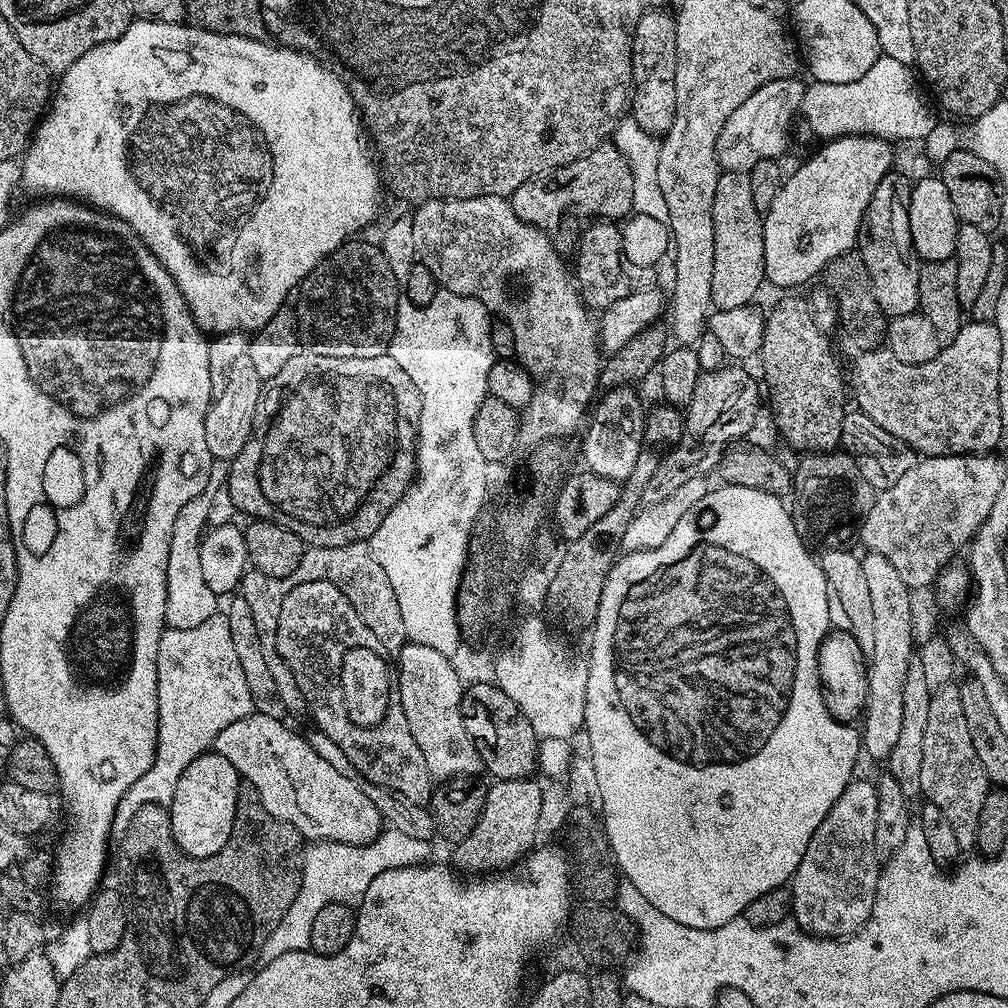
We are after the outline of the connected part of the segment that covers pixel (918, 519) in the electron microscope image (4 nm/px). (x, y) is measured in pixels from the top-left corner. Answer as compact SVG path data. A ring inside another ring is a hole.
M952 453L918 460L893 486L881 489L870 506L870 514L858 529L865 549L882 554L909 590L931 587L950 556L960 551L976 535L990 514L1004 478L992 474L988 454Z

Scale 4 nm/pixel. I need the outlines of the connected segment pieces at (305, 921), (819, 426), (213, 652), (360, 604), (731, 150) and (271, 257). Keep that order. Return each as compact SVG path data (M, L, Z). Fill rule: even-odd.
M393 828L381 831L369 844L332 841L311 843L304 852L303 876L298 894L281 919L282 922L286 922L286 938L290 938L290 948L286 948L286 953L310 950L310 926L323 906L330 904L345 904L351 908L358 906L374 878L389 865L388 856L412 856L408 858L426 856L430 852L430 845L429 839L412 838ZM416 854L420 856L414 856Z
M788 294L785 300L780 300L772 308L772 313L767 313L766 321L764 323L764 344L760 347L758 353L759 359L764 359L764 380L766 385L766 392L772 395L772 412L776 415L776 428L780 431L780 436L785 440L789 449L795 450L800 454L811 454L813 452L830 452L833 451L840 444L840 435L842 434L842 426L840 423L844 420L846 405L844 405L844 384L846 388L846 376L840 373L840 364L836 361L836 352L832 349L832 344L828 341L829 333L825 329L818 326L816 316L812 312L811 303L807 299L804 300L800 294Z
M217 614L206 618L202 626L190 626L190 630L165 627L158 646L158 720L160 729L156 739L156 760L142 774L140 784L152 792L171 794L178 790L178 778L182 770L194 762L203 752L215 745L218 734L226 726L238 722L238 718L251 716L254 709L250 698L250 686L246 686L246 674L242 674L242 662L234 650L234 638L230 638L230 622L227 615Z
M367 543L330 546L329 548L309 547L302 554L302 562L298 562L298 567L291 574L286 574L286 578L270 578L255 570L245 572L243 580L240 581L239 591L250 606L254 626L258 626L258 639L262 641L262 654L266 657L266 666L270 666L270 674L274 674L278 694L289 713L305 711L306 705L290 666L276 649L280 607L286 594L290 594L294 586L302 582L318 582L319 580L329 580L342 590L342 594L346 594L346 598L354 606L361 622L370 626L370 630L374 630L374 634L380 640L380 648L385 653L399 653L408 640L406 626L402 622L402 610L398 610L398 598L394 594L392 585L386 582L382 566L372 557L371 547Z
M778 79L760 87L746 98L741 106L727 119L718 136L716 157L723 171L747 172L762 159L779 159L788 144L792 120L800 112L805 83L799 79Z
M147 18L133 19L128 25L127 30L118 38L110 42L102 42L94 46L94 50L86 50L74 66L67 68L59 77L58 83L54 88L54 95L50 101L50 107L45 111L41 121L36 126L35 133L22 156L22 165L20 167L20 179L23 187L29 188L36 198L67 198L70 200L81 201L93 208L100 209L101 212L109 212L112 216L117 216L125 221L136 233L140 235L140 240L153 254L166 266L170 278L178 286L182 298L188 304L190 314L194 322L205 334L219 334L221 332L242 332L245 330L255 330L260 328L274 316L279 308L285 307L288 295L293 295L294 290L299 289L304 277L310 275L317 268L325 256L330 255L334 250L343 246L349 238L355 237L359 228L364 228L367 224L372 224L376 220L376 215L380 212L380 184L382 188L382 172L378 167L377 157L370 147L370 141L366 135L366 129L362 123L360 110L357 108L352 92L328 68L320 63L315 56L309 56L307 52L298 52L295 48L281 48L271 42L262 40L251 40L245 36L227 36L221 32L208 32L205 28L191 26L187 28L187 23L167 24Z

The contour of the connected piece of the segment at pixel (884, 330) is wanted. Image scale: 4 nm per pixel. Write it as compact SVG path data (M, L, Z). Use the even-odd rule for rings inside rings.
M859 251L843 252L841 256L830 261L822 273L823 280L823 287L836 302L839 331L844 331L849 342L860 352L872 352L881 347L888 335L889 317L884 315L874 298L870 274Z

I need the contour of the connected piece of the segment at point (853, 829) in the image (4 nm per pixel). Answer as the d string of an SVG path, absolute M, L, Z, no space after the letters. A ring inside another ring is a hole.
M853 778L846 790L842 790L842 798L834 802L830 814L822 818L822 826L814 830L814 838L810 838L810 846L806 846L806 854L802 854L802 862L798 862L798 870L792 875L792 908L800 912L801 925L812 930L836 928L835 935L843 938L849 933L855 934L866 922L866 918L870 918L882 867L881 857L874 850L874 826L877 823L878 794L875 783L871 779Z

